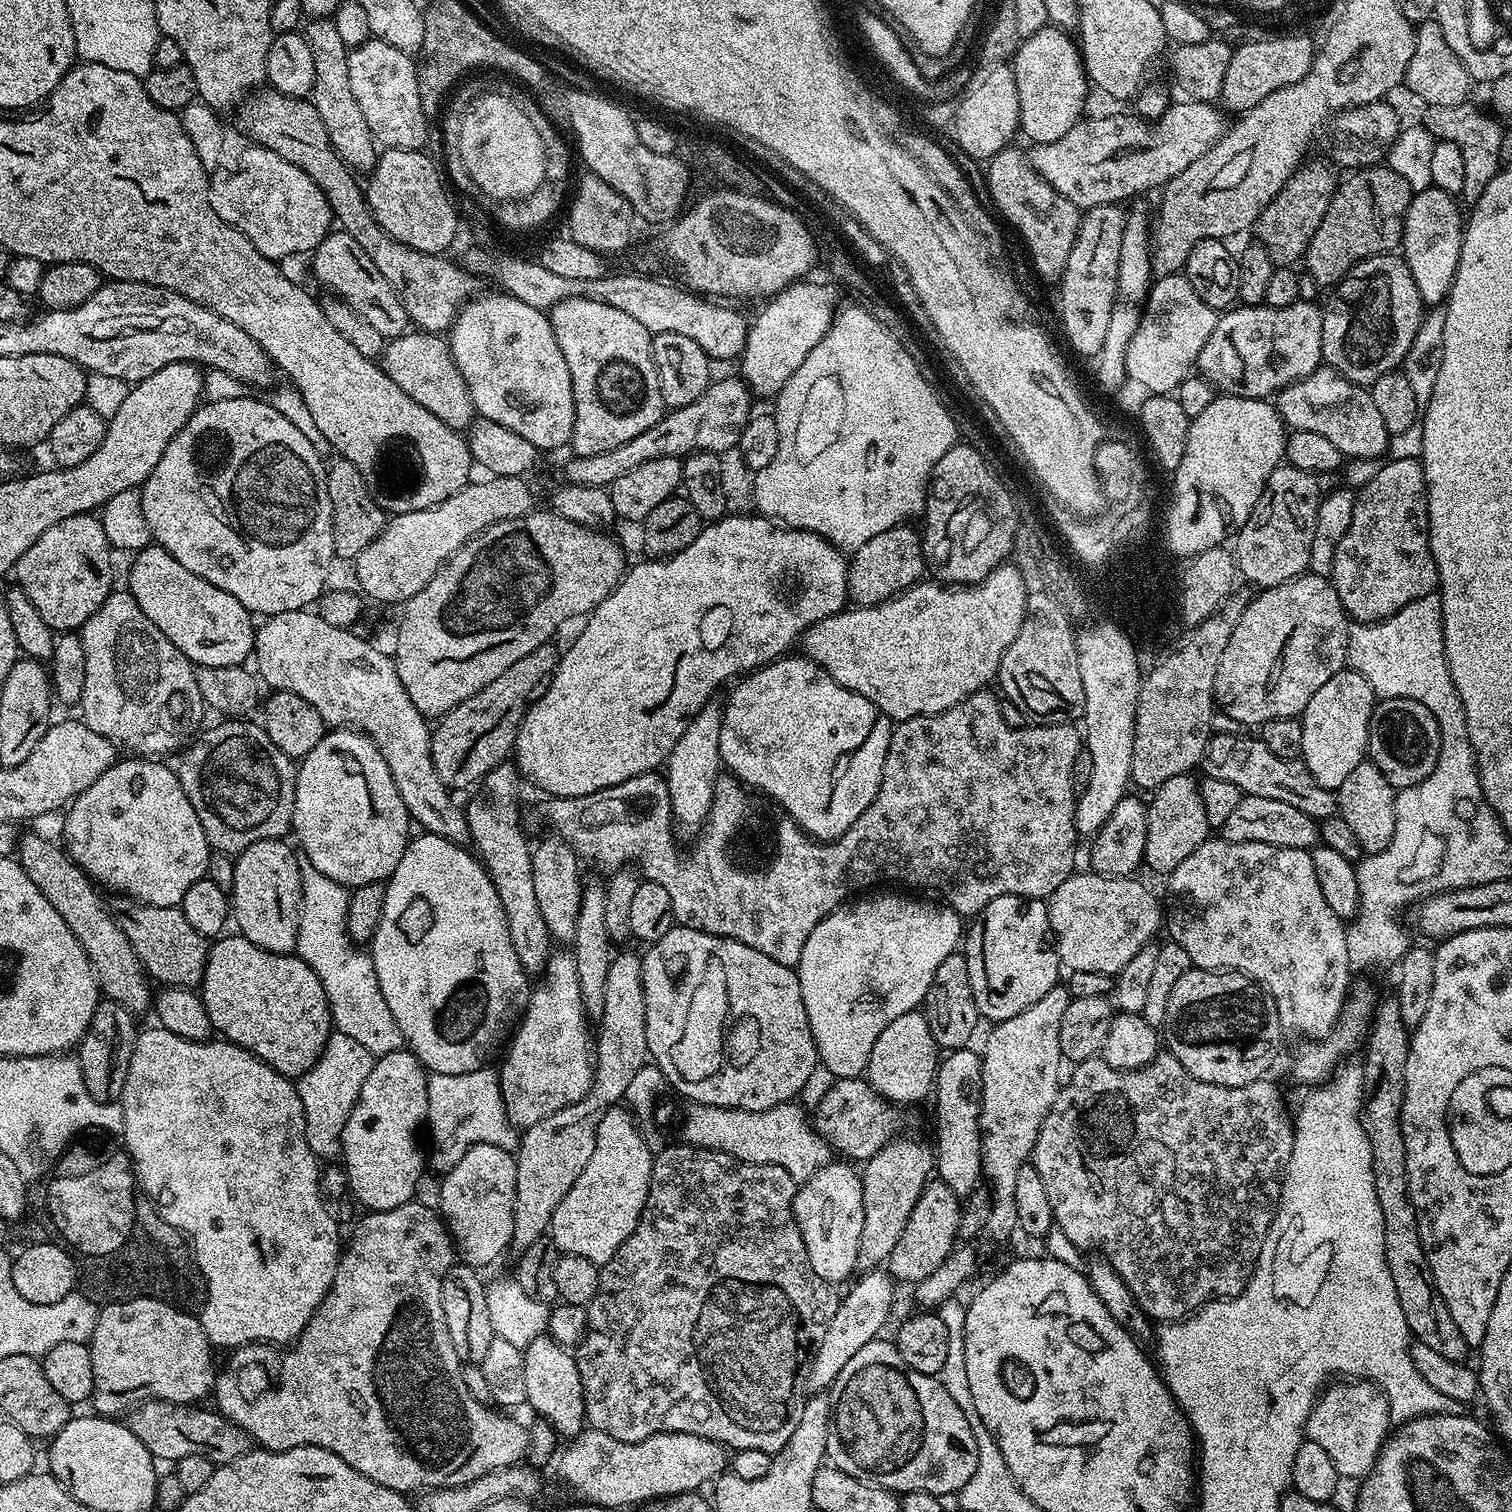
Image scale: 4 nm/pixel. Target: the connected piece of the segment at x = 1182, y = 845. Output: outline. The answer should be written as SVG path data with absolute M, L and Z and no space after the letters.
M1187 774L1172 777L1162 782L1151 793L1152 800L1147 801L1148 821L1146 822L1146 850L1144 864L1152 872L1170 874L1198 846L1202 846L1210 836L1210 825L1206 818L1206 806L1202 806L1200 780L1195 775Z

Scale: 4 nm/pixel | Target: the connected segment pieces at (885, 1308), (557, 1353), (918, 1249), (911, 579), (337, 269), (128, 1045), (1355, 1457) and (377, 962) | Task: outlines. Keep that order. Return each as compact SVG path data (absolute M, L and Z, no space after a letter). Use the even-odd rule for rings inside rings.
M873 1270L863 1273L859 1278L861 1280L848 1293L843 1293L834 1318L830 1318L830 1326L826 1326L822 1346L818 1346L815 1358L808 1365L808 1388L813 1393L820 1394L831 1389L832 1383L838 1378L838 1374L842 1374L842 1366L846 1366L846 1362L850 1362L850 1358L854 1358L854 1354L858 1354L858 1350L862 1350L862 1346L866 1346L866 1342L877 1339L883 1333L880 1331L883 1330L884 1323L887 1322L888 1315L892 1312L893 1277L887 1271Z
M547 1334L540 1335L524 1349L525 1387L527 1405L534 1408L545 1423L555 1429L559 1437L575 1439L586 1426L585 1400L581 1375L575 1357L563 1345Z
M939 1178L929 1179L925 1184L918 1202L914 1202L914 1210L910 1210L910 1218L906 1218L906 1228L902 1230L902 1238L898 1238L898 1246L888 1256L886 1268L897 1281L912 1280L919 1282L930 1278L938 1266L957 1247L956 1231L960 1225L962 1211L961 1197L946 1186Z
M907 523L882 530L875 538L870 538L862 547L851 553L848 565L848 594L851 603L856 606L881 604L894 598L907 588L921 583L925 575L924 545L919 531L916 532Z
M343 230L329 231L324 241L311 253L310 260L313 274L326 287L333 288L336 291L333 293L349 304L358 315L366 318L366 322L370 322L370 326L374 326L378 334L385 338L404 335L410 321L398 294L392 289L390 282L386 282L386 278L378 274L378 266L370 262L366 250L362 250L362 246L358 246L358 242L350 238L350 234Z
M101 999L96 1008L94 1018L80 1039L78 1059L82 1078L86 1082L86 1090L101 1104L119 1101L122 1086L126 1086L126 1070L130 1070L130 1054L136 1045L138 1027L137 1017L118 1003L117 1000Z
M1366 1380L1329 1383L1312 1407L1304 1431L1307 1439L1318 1442L1326 1450L1341 1478L1359 1481L1376 1464L1380 1447L1390 1435L1388 1400L1375 1384Z
M427 834L409 839L408 848L402 854L402 862L398 862L398 866L386 881L382 918L375 938L370 941L370 955L374 962L374 970L378 974L378 986L382 986L382 998L386 998L386 1006L390 1006L390 1014L394 1014L394 1022L398 1022L398 1030L402 1030L407 1051L414 1053L429 1073L438 1075L466 1074L485 1067L487 1060L484 1059L500 1043L503 1045L506 1037L515 1029L520 1017L524 1014L524 1009L528 1007L530 995L530 977L522 970L522 962L518 962L518 954L514 954L514 945L510 942L510 930L506 926L506 914L502 910L498 890L494 890L494 882L488 876L484 865L471 851L468 853L468 850L467 847L450 842L446 838Z

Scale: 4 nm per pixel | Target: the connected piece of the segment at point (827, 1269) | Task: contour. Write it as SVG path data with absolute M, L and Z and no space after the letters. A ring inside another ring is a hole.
M833 1162L822 1166L810 1179L797 1187L792 1203L792 1218L798 1222L798 1230L802 1234L802 1242L806 1242L806 1250L810 1258L810 1266L814 1266L814 1274L828 1284L839 1285L839 1280L847 1278L851 1272L857 1271L858 1237L862 1235L862 1182L861 1173L856 1172L851 1163Z

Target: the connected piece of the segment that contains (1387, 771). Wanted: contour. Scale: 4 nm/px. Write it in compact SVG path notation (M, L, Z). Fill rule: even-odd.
M1390 696L1381 699L1373 708L1366 756L1374 766L1378 766L1378 770L1382 770L1386 782L1390 782L1392 788L1409 788L1430 778L1439 753L1440 727L1434 714L1430 714L1430 710L1422 706L1422 702Z

